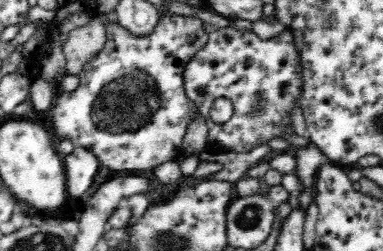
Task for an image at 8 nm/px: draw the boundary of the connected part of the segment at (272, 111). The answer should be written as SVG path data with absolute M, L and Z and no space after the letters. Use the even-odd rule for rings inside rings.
M224 27L209 35L210 42L208 42L208 46L190 62L186 72L186 92L192 98L192 101L196 102L200 114L206 120L209 132L207 135L208 145L213 149L231 146L234 151L246 152L256 146L254 142L256 142L258 136L281 136L282 123L290 126L289 112L294 103L293 100L299 98L302 84L302 69L298 69L300 54L295 50L290 28L285 30L280 37L266 41L262 41L252 31L239 31L234 27ZM258 91L265 94L266 112L264 112L264 116L253 116L253 112L251 112L251 107L255 102L254 96ZM218 98L227 98L234 105L232 118L224 124L216 124L210 117L210 109Z

